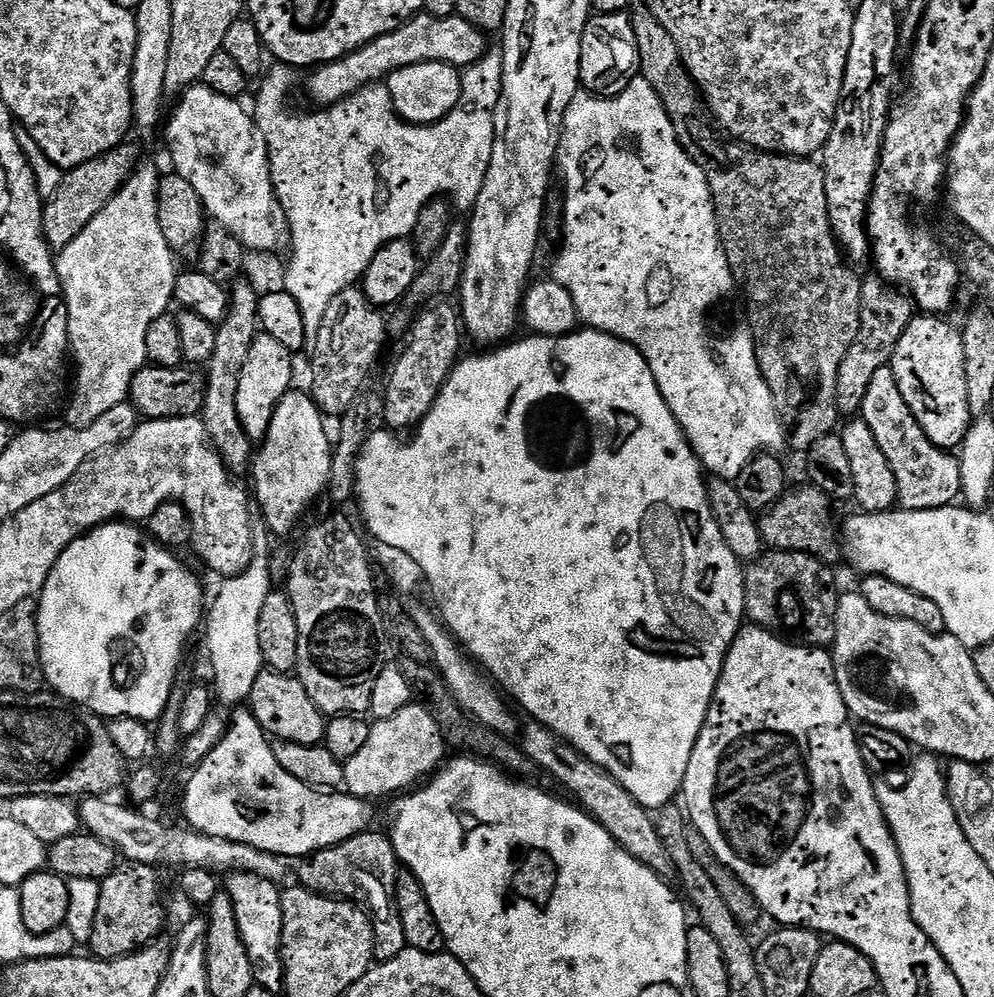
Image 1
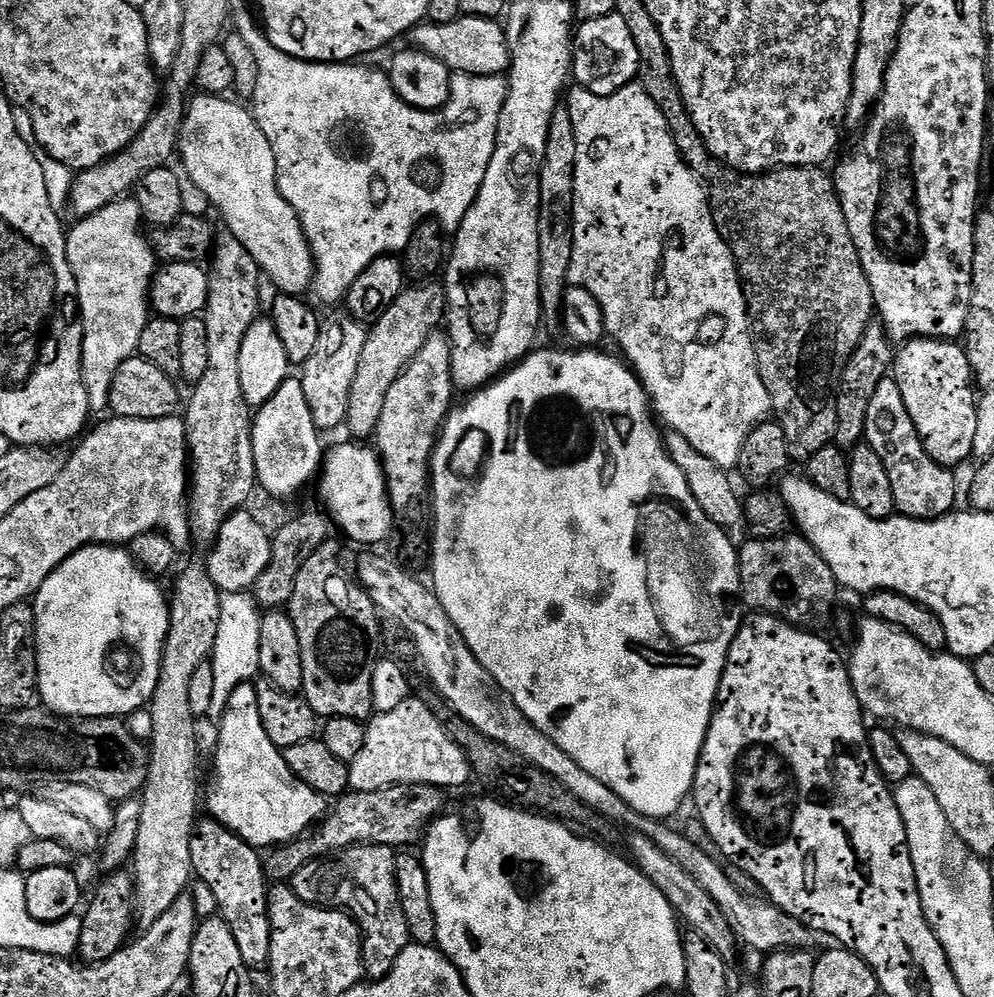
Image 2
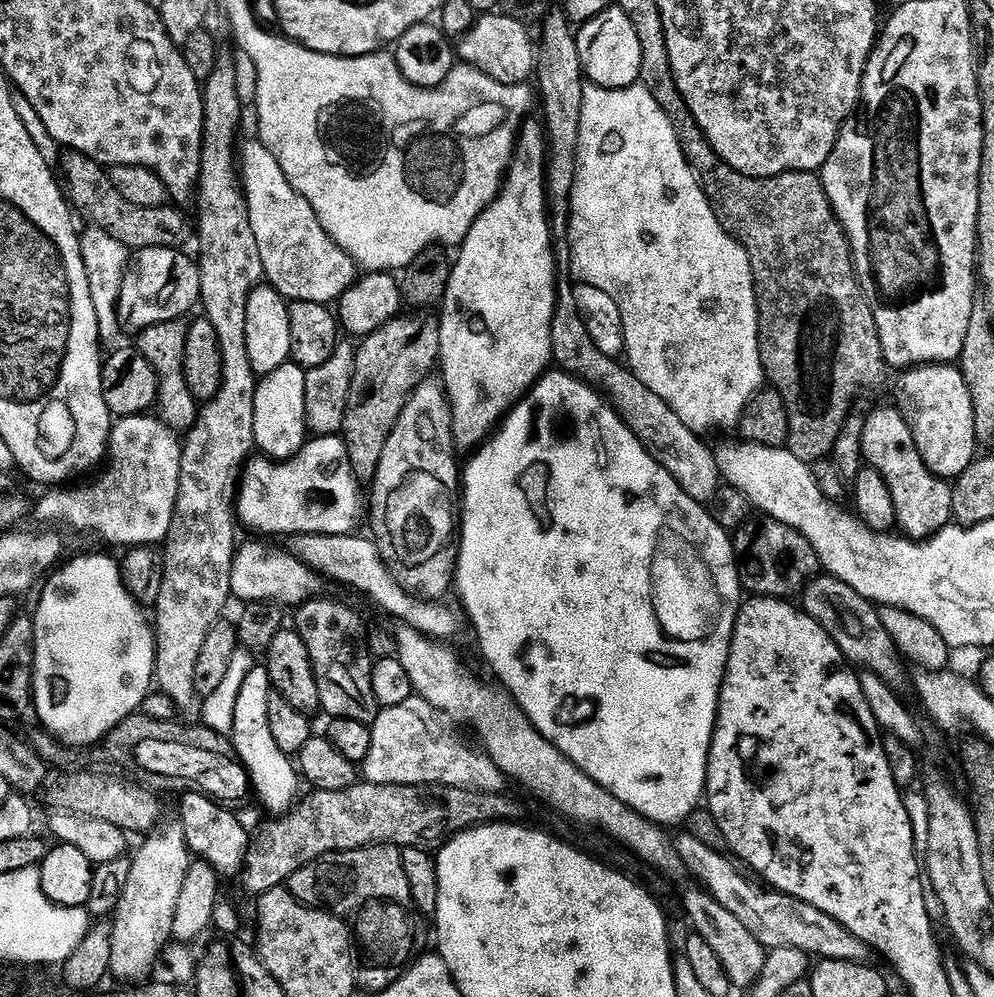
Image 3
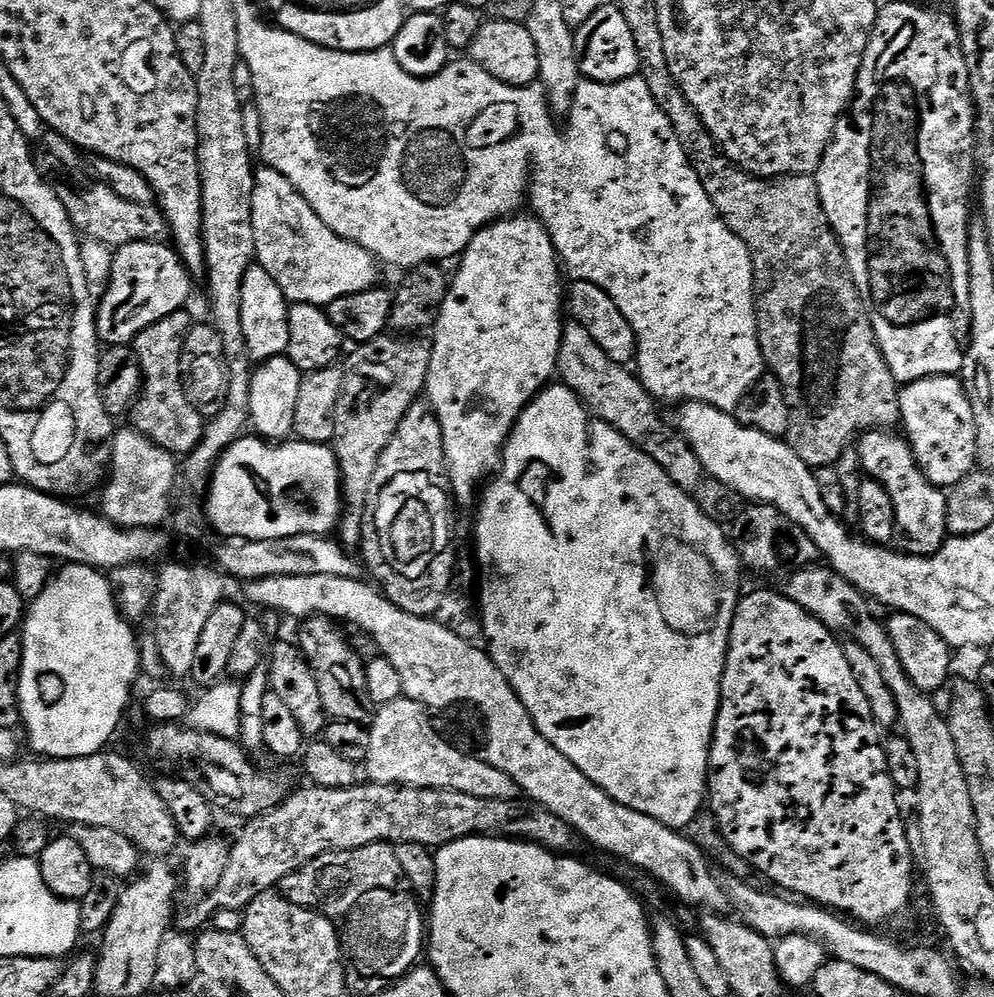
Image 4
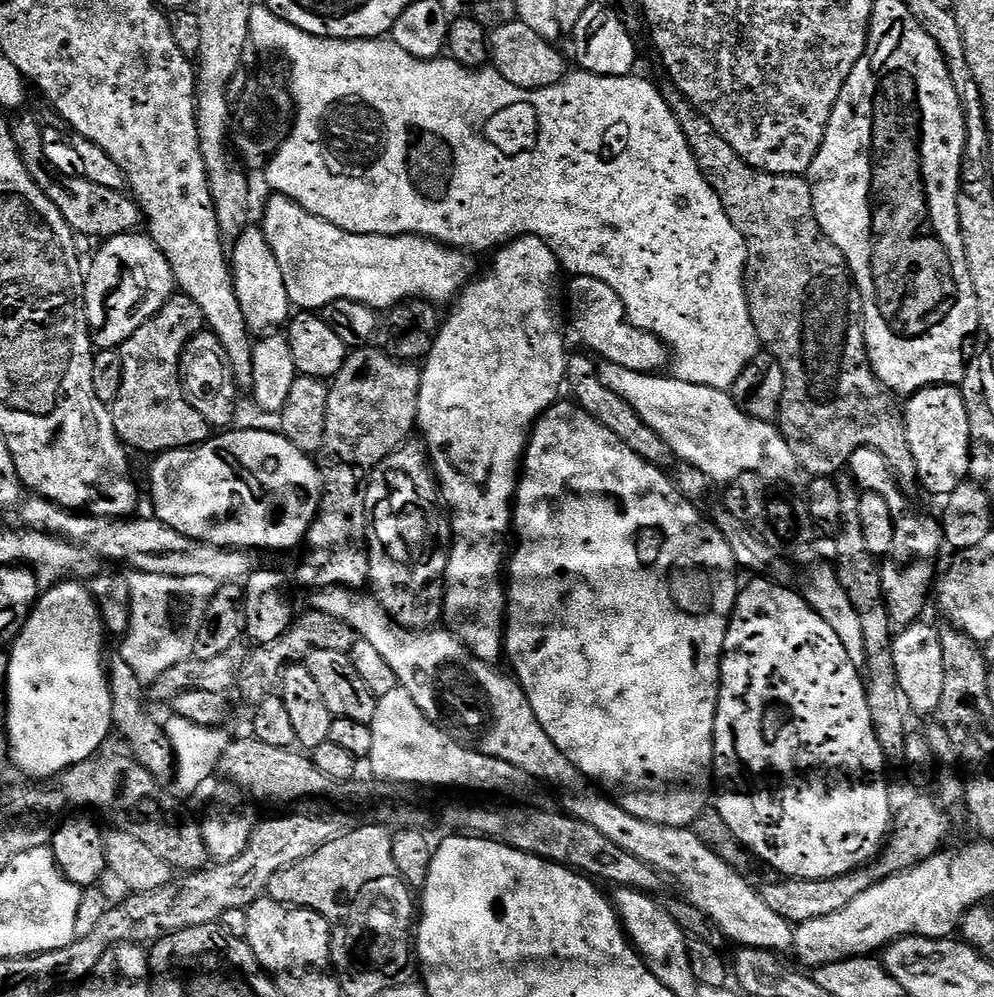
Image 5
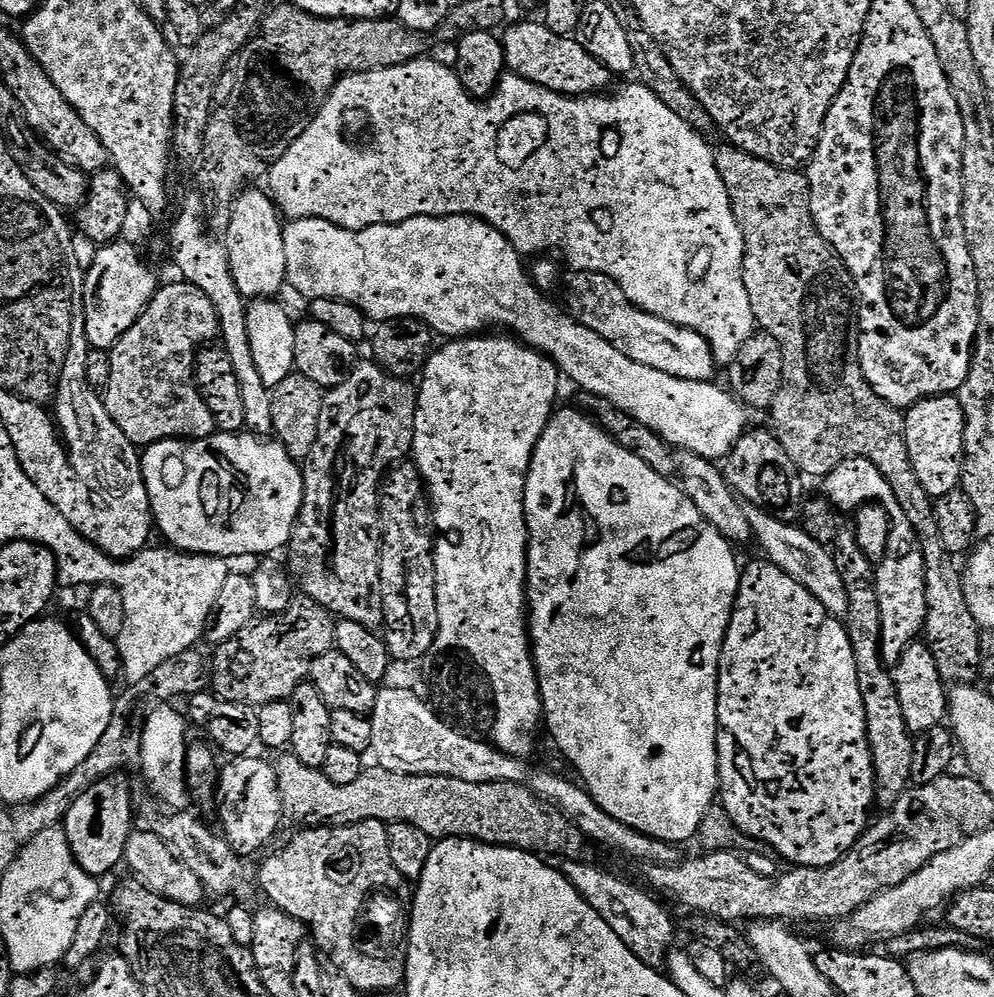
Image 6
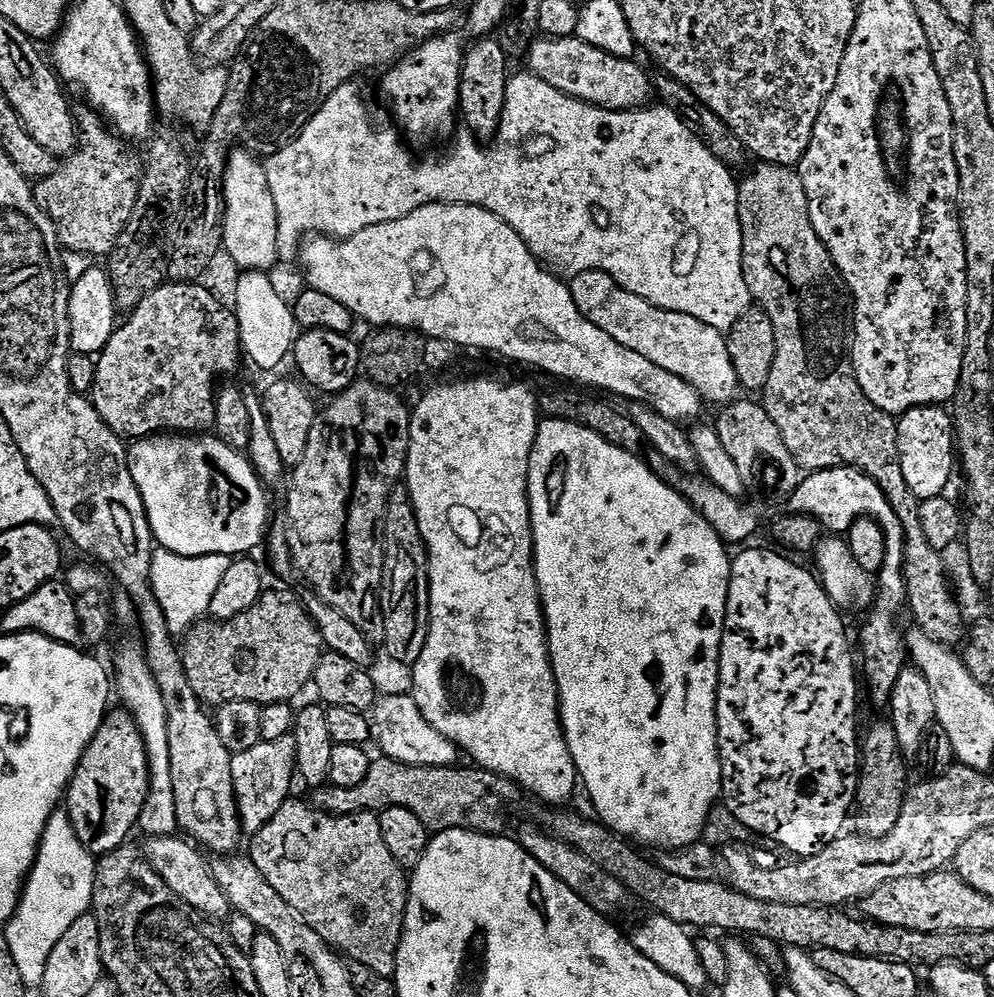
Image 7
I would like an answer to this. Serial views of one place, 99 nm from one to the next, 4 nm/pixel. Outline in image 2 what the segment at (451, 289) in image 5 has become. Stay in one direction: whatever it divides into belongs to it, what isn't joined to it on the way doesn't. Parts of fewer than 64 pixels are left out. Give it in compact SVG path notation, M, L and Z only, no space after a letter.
M200 94L197 97L197 100L195 97L187 105L184 124L180 127L178 160L184 163L183 171L186 176L188 171L193 186L220 211L220 216L224 219L223 227L231 232L234 238L238 238L238 242L242 242L246 250L250 250L261 273L267 279L268 276L272 279L274 287L280 288L276 290L286 296L303 297L316 279L316 262L312 259L312 251L304 237L298 214L276 189L276 155L274 150L270 150L266 134L262 134L256 117L243 103L224 96Z

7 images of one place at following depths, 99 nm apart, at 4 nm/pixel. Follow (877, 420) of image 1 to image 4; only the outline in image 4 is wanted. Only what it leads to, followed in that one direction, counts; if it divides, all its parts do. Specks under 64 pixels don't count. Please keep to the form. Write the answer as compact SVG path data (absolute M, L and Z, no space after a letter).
M873 430L859 437L855 450L860 456L860 467L867 479L886 486L890 502L894 502L894 518L899 551L910 556L933 556L949 539L945 489L932 484L922 474L916 456L903 435L892 430Z

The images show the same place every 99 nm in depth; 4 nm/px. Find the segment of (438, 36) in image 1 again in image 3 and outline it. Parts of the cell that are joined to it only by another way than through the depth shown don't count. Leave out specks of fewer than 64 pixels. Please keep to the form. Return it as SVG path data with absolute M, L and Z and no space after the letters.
M484 14L477 19L476 24L464 36L458 40L458 56L461 61L469 68L476 68L482 74L494 78L494 82L502 82L519 86L528 79L533 79L534 73L538 68L538 54L532 50L532 36L527 32L525 21L516 20L512 16L503 14Z

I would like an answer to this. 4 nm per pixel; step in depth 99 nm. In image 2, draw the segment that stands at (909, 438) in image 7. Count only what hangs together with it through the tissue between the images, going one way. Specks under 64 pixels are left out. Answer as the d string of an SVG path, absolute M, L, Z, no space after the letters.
M931 338L909 340L901 348L904 349L901 352L899 349L894 356L894 379L898 382L898 390L902 390L902 402L906 402L906 410L910 410L910 418L926 446L926 454L930 454L934 462L950 469L955 469L956 464L962 463L963 460L971 461L974 434L978 425L978 392L974 387L967 351L959 343Z

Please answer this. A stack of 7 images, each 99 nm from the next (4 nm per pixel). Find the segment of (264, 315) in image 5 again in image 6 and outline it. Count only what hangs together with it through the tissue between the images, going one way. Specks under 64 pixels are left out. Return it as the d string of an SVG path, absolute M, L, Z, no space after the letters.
M256 186L249 187L241 192L239 198L232 203L230 226L223 233L222 243L228 252L230 270L234 278L234 286L249 301L263 300L275 297L276 291L285 287L288 275L286 274L286 246L284 245L284 224L281 213L278 211L271 195L267 191L259 192Z

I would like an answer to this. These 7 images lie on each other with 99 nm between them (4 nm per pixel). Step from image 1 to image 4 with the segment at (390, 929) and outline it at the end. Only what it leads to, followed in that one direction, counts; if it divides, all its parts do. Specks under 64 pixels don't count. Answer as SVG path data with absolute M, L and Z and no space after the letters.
M387 842L362 846L345 852L327 852L314 858L299 872L291 872L278 886L278 890L294 906L319 910L323 916L328 912L344 912L360 892L376 888L376 884L396 884L400 880L402 866L398 866L395 847Z

